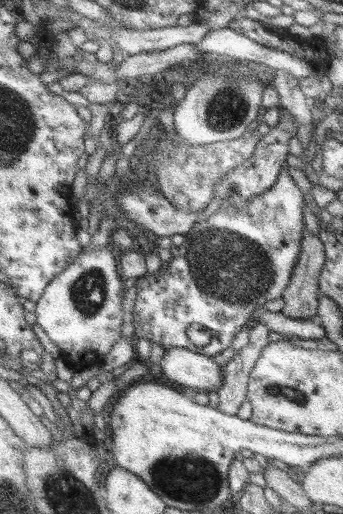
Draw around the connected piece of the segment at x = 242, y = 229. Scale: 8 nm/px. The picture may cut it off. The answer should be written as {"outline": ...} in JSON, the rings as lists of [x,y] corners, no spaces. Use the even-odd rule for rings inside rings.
{"outline":[[[287,162],[281,168],[281,174],[277,178],[269,191],[258,195],[257,197],[250,197],[249,201],[246,201],[246,209],[219,209],[217,212],[212,214],[206,220],[202,222],[195,222],[195,225],[185,234],[185,241],[182,246],[176,247],[172,246],[173,259],[170,262],[163,262],[163,265],[169,263],[168,272],[159,270],[155,274],[147,273],[143,277],[137,278],[137,284],[134,286],[138,289],[137,298],[134,306],[134,318],[132,325],[134,327],[134,333],[136,339],[149,339],[152,343],[156,343],[165,349],[171,349],[172,347],[179,349],[195,349],[200,354],[205,354],[206,357],[213,358],[220,351],[227,349],[231,346],[231,341],[243,327],[250,325],[249,319],[251,319],[254,309],[259,306],[265,305],[267,301],[273,301],[273,299],[281,299],[287,284],[292,276],[292,271],[294,270],[296,261],[298,260],[298,255],[300,252],[301,240],[303,239],[304,230],[304,199],[303,193],[297,187],[297,184],[289,176],[289,164]],[[191,323],[201,323],[206,328],[211,331],[211,342],[204,347],[196,347],[191,344],[189,338],[187,338],[187,327]]]}

